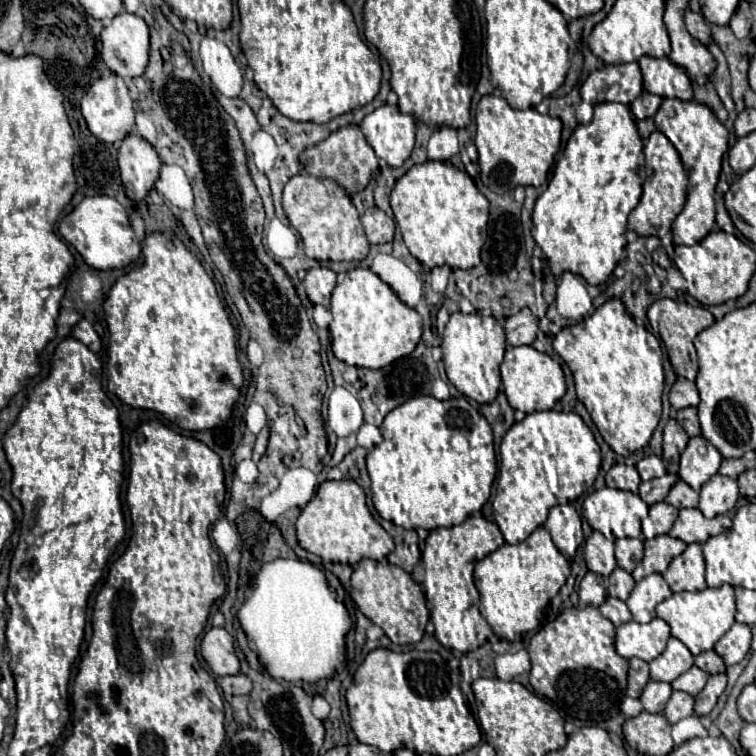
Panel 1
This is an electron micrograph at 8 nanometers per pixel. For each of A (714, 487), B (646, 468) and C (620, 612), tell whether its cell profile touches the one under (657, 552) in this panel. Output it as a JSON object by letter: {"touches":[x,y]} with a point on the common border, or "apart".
{"A":"apart","B":"apart","C":"apart"}

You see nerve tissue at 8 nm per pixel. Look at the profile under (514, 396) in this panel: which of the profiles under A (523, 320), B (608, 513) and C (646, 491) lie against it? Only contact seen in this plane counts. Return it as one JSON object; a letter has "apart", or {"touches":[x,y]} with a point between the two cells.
{"A":{"touches":[519,345]},"B":"apart","C":"apart"}

